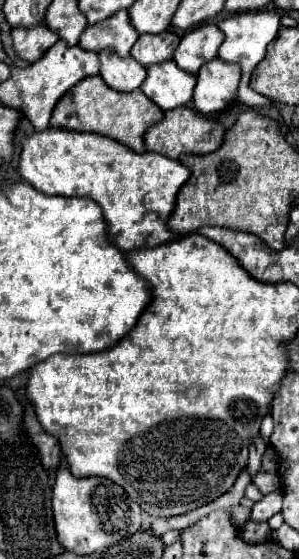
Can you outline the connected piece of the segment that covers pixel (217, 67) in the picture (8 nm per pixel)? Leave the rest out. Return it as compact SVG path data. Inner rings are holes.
M209 60L197 74L197 86L193 92L193 106L201 114L221 112L235 100L235 88L239 84L239 66Z

